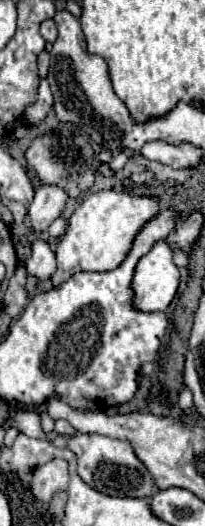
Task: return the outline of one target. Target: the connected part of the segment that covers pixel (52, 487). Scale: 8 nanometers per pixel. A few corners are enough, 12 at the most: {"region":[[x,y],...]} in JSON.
{"region":[[50,460],[38,466],[30,492],[50,502],[68,488],[68,462]]}

